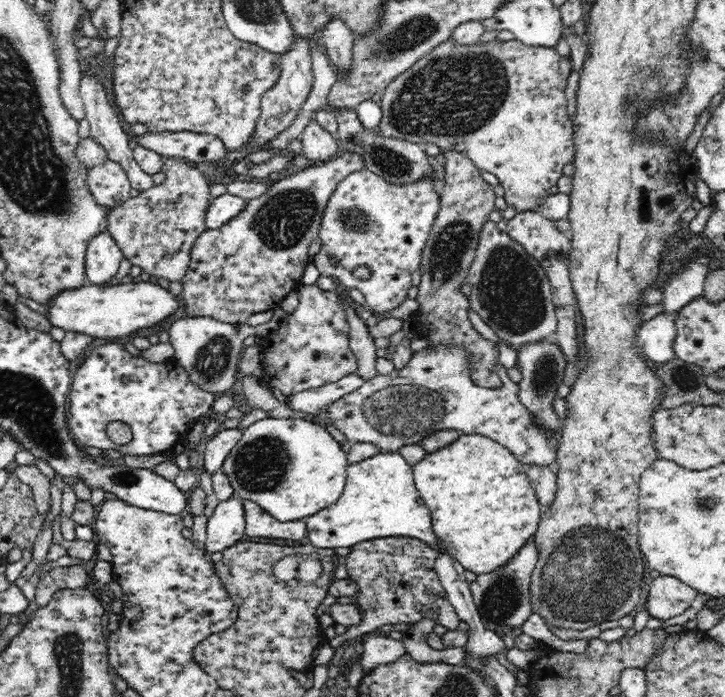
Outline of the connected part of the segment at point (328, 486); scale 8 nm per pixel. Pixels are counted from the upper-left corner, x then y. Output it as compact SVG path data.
M266 417L250 425L228 454L222 472L228 477L235 496L260 505L280 522L305 519L340 499L349 468L345 447L341 446L322 425L302 419Z

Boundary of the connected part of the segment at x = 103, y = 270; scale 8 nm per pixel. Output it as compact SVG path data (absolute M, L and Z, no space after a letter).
M106 230L94 236L85 252L85 277L92 285L110 282L116 273L123 254L116 241Z

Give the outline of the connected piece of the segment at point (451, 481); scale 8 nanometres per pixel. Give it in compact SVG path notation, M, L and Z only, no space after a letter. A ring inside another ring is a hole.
M463 434L413 467L416 489L432 512L434 532L456 542L456 550L444 552L466 571L484 574L502 568L537 531L540 504L526 474L516 468L526 466L502 444L476 434Z

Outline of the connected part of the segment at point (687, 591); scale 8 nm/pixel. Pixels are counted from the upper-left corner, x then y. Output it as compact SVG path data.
M674 576L653 578L646 602L650 617L670 620L684 614L699 592Z

